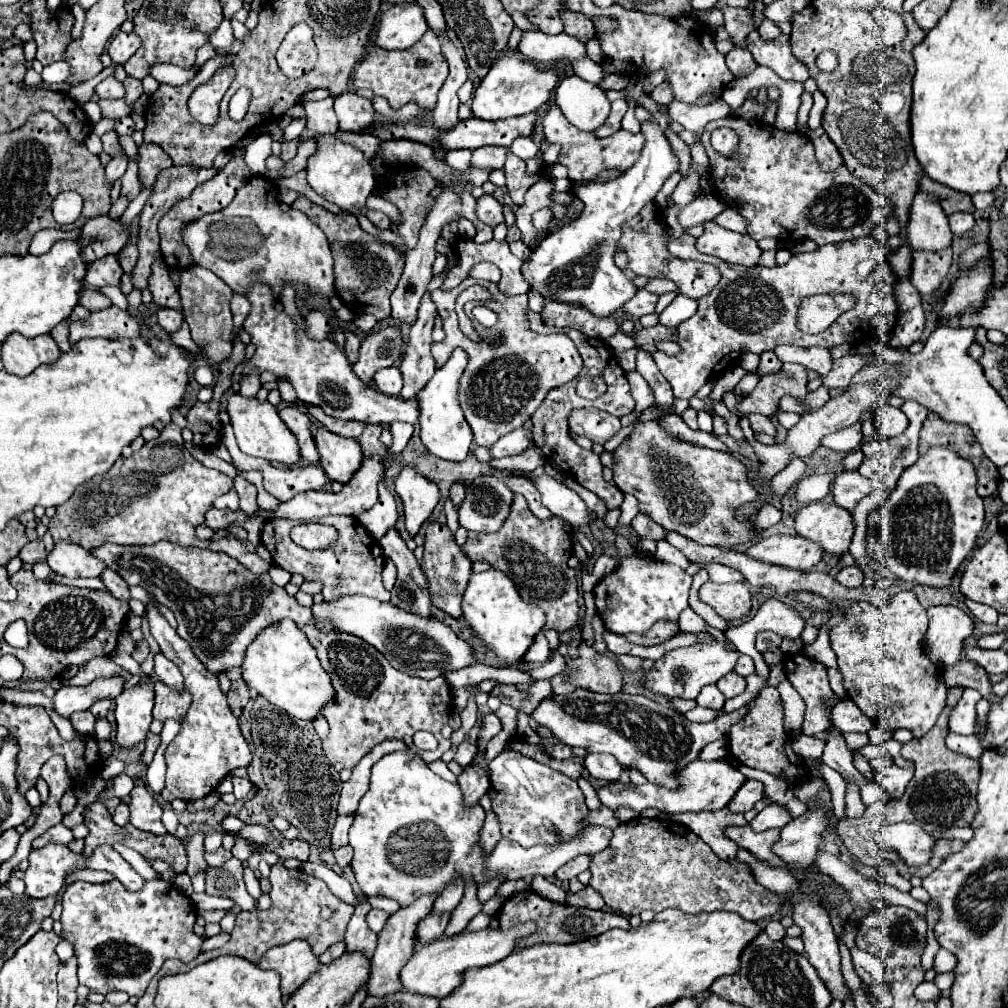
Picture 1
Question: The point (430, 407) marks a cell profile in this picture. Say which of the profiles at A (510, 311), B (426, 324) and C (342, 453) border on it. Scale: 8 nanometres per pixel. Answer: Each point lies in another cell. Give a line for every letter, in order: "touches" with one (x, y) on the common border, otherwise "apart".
A: touches (459, 386)
B: touches (429, 379)
C: apart

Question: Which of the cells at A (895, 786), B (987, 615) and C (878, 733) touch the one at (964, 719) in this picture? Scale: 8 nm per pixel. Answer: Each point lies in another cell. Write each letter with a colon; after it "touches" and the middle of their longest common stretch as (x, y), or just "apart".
A: apart
B: apart
C: apart

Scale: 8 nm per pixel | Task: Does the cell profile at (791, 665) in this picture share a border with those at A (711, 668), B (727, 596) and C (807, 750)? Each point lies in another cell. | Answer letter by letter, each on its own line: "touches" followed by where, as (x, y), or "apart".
A: apart
B: apart
C: touches (808, 735)

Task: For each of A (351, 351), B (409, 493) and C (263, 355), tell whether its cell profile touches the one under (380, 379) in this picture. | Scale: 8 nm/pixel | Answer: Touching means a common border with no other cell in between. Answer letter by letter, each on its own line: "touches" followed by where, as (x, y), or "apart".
A: apart
B: apart
C: touches (383, 392)

